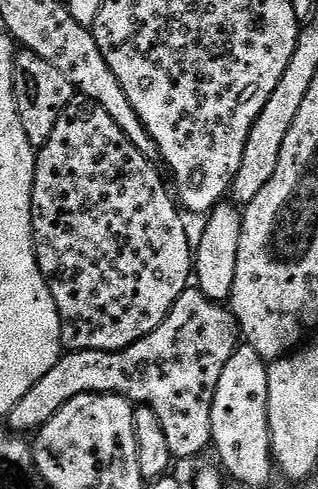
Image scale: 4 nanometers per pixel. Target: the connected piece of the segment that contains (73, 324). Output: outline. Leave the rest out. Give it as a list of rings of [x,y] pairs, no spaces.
[[[77,94],[70,101],[70,105],[62,109],[62,117],[58,117],[58,125],[54,125],[54,133],[50,133],[46,145],[36,151],[36,168],[32,186],[32,240],[36,246],[38,269],[54,297],[60,314],[60,346],[65,352],[121,351],[134,345],[142,337],[154,333],[154,329],[158,329],[158,325],[166,321],[178,297],[182,297],[182,293],[190,286],[190,280],[194,275],[194,243],[193,240],[188,240],[188,231],[184,228],[183,217],[185,216],[166,179],[164,184],[164,179],[160,176],[161,168],[156,166],[153,160],[146,158],[139,151],[134,141],[130,141],[130,137],[126,137],[126,133],[122,133],[122,129],[118,129],[118,124],[110,118],[110,113],[106,113],[106,109],[102,109],[102,105],[90,101],[82,94]]]

